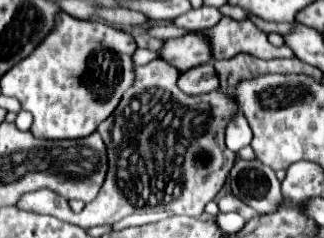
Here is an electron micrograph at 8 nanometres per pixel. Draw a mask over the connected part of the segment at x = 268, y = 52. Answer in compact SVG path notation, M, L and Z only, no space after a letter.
M222 17L218 25L204 31L212 43L214 59L230 59L234 55L250 53L260 59L274 59L274 57L292 57L292 51L284 47L274 47L268 43L266 33L260 31L250 19L234 21L230 17Z

